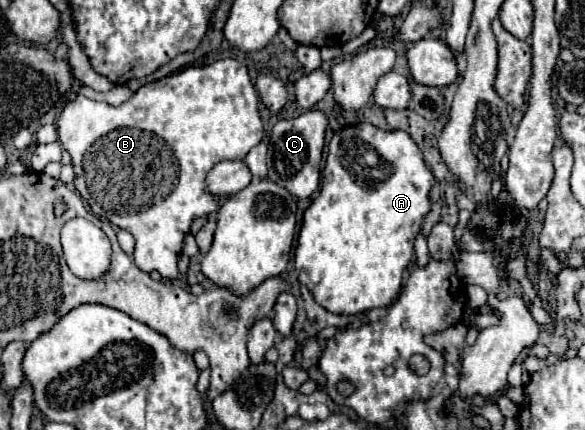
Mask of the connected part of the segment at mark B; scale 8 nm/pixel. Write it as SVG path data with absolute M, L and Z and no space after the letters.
M233 58L217 60L201 68L191 66L149 82L117 108L85 96L67 102L57 118L57 134L63 148L71 154L75 188L95 216L133 234L137 242L133 254L135 264L143 272L157 270L163 278L177 278L177 258L193 220L205 218L219 208L219 198L211 198L205 192L205 174L217 162L243 160L243 156L261 142L263 124L257 102L257 90L251 84L247 68Z

